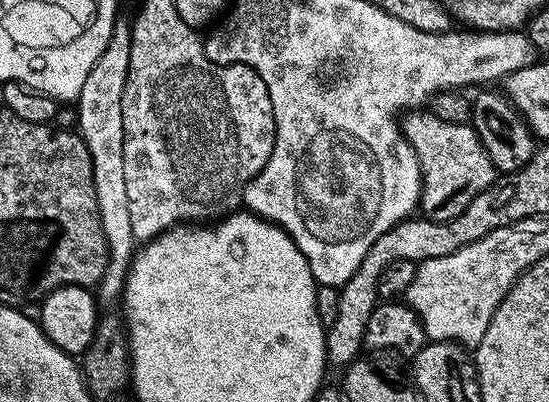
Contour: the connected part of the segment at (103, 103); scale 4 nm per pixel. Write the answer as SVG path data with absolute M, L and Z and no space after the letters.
M117 16L110 32L110 39L93 64L76 102L77 132L88 147L92 159L93 183L95 184L97 210L100 211L101 230L109 247L109 259L105 273L96 289L99 300L112 301L123 294L130 263L136 251L129 218L128 189L124 172L123 93L131 62L131 20Z

